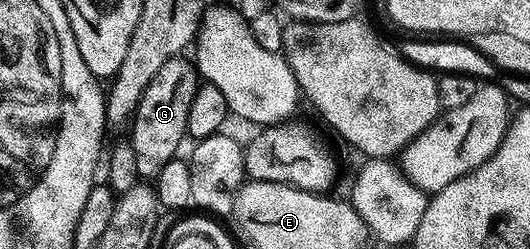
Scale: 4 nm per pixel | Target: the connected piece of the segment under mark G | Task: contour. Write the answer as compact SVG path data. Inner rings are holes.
M184 55L172 56L163 62L159 74L151 78L147 90L136 112L131 117L133 124L133 149L137 155L137 175L141 178L156 177L178 155L177 147L187 136L187 118L191 114L191 102L199 87L199 73L192 59L184 60Z

